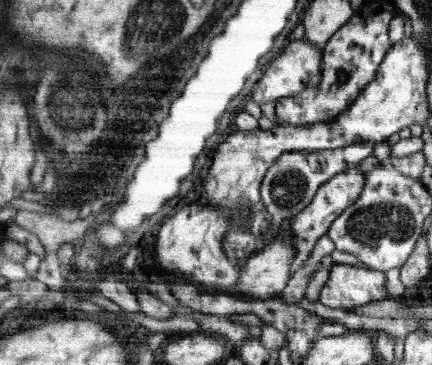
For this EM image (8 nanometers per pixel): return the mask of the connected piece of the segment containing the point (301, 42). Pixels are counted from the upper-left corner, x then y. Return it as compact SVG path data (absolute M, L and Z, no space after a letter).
M303 37L287 41L284 46L284 52L268 64L263 76L254 85L252 98L256 104L260 105L264 104L264 102L275 102L276 100L285 99L304 90L313 89L318 86L318 83L322 82L323 65L321 51L314 49L314 44L310 44L310 40L306 40Z

